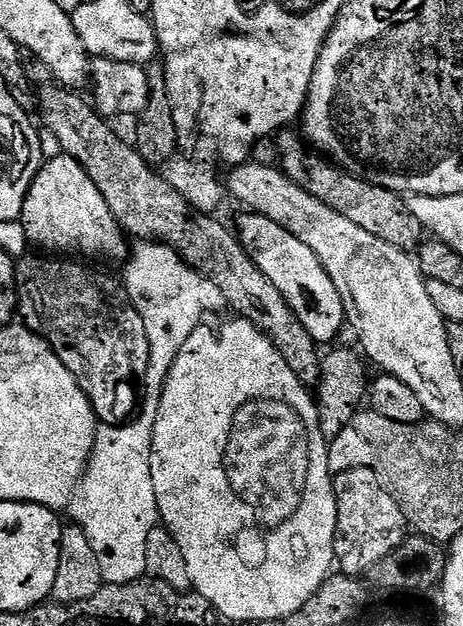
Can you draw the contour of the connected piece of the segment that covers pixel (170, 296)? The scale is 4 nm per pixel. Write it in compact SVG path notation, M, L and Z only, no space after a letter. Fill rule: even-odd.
M140 243L137 246L127 258L128 270L125 271L124 277L122 276L122 284L128 290L132 306L138 311L138 315L142 315L142 323L148 325L146 339L150 343L150 363L146 375L142 378L143 397L139 402L138 412L127 423L97 428L96 442L92 454L88 457L88 467L84 476L80 478L80 487L70 506L71 520L80 525L86 539L90 539L90 547L94 547L94 555L98 559L100 576L109 585L131 585L148 573L146 539L150 539L150 531L157 529L160 521L154 483L150 475L152 436L160 406L160 393L164 389L164 381L168 377L170 367L174 367L174 359L178 359L178 351L182 351L186 339L190 339L192 332L202 324L203 317L200 316L208 305L207 293L210 293L208 280L189 267L173 249L160 243ZM160 349L168 349L168 354L161 361Z

